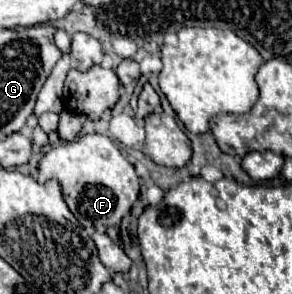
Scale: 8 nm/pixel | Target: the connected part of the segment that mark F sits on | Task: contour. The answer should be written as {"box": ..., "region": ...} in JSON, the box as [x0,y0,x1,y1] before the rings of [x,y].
{"box":[37,133,139,231],"region":[[[87,133],[71,143],[53,147],[43,155],[37,169],[39,181],[55,179],[61,183],[67,207],[85,229],[89,229],[89,225],[97,231],[117,227],[139,197],[139,177],[133,165],[121,155],[119,147],[109,137],[99,133]]]}

